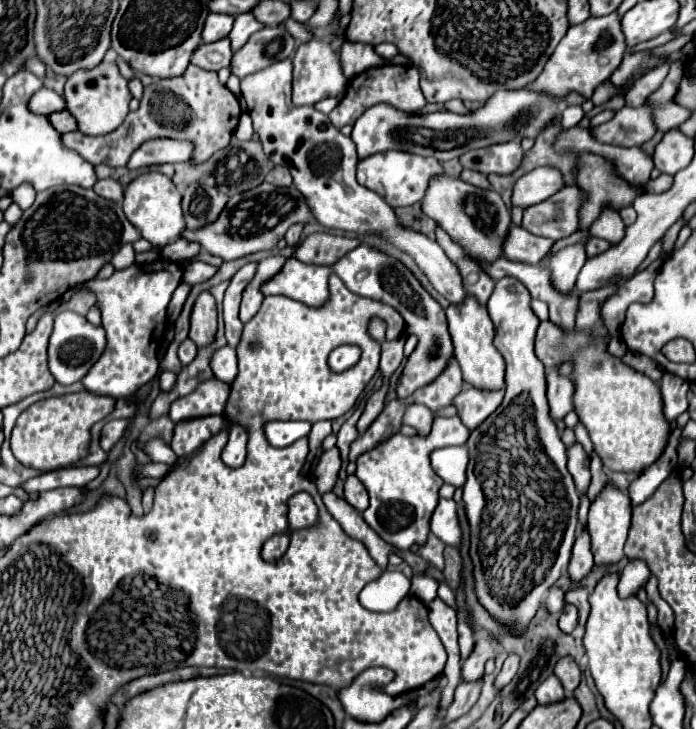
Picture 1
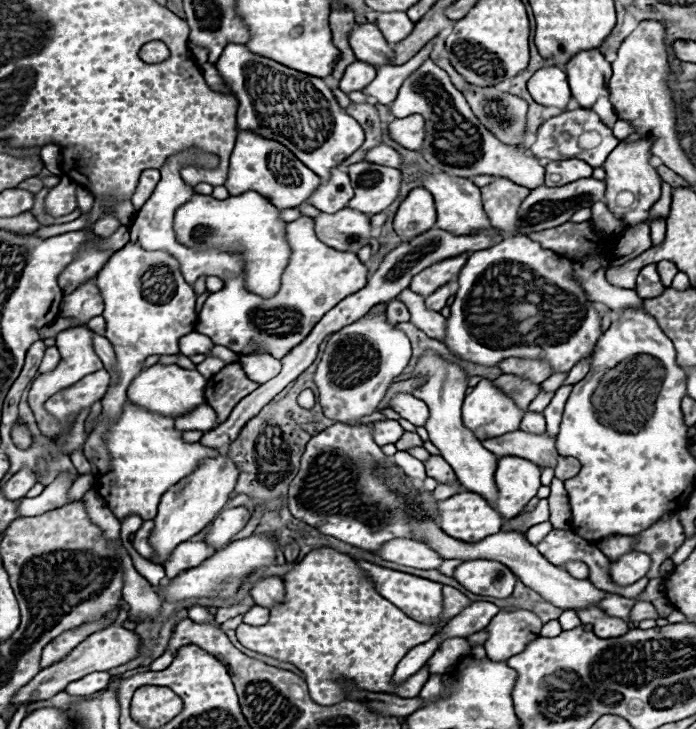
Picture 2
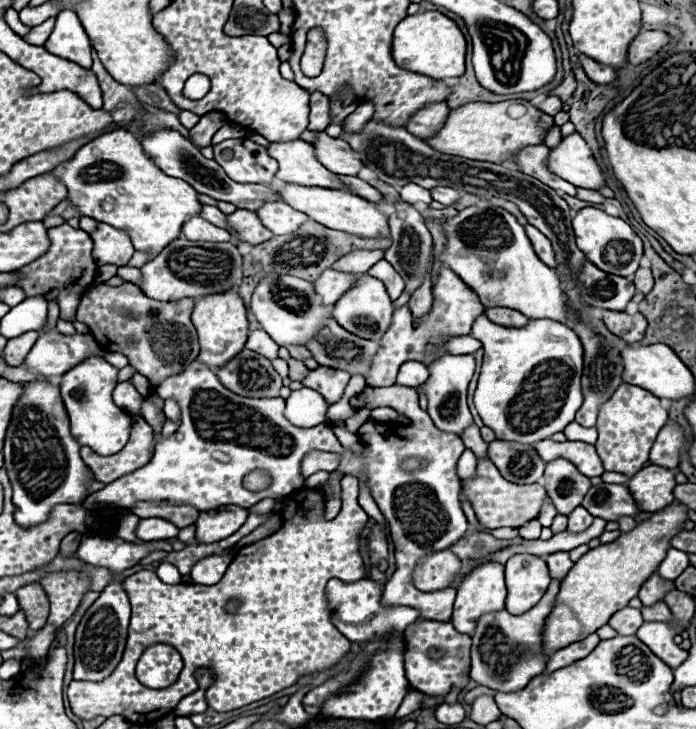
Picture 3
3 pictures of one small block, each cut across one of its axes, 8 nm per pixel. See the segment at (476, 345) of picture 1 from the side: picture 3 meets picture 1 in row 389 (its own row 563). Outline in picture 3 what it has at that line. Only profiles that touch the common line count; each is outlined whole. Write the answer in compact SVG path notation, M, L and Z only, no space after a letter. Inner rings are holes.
M482 562L476 568L472 568L468 574L464 574L462 582L456 588L456 602L454 602L454 614L452 624L462 634L472 634L476 628L476 620L484 612L496 612L504 608L506 600L506 584L504 584L504 566L498 562Z

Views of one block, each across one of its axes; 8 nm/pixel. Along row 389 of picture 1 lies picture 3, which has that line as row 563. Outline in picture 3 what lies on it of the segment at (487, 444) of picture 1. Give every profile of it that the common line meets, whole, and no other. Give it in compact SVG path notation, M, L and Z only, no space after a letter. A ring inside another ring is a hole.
M520 553L513 555L504 565L506 586L508 586L508 596L506 596L506 610L512 614L524 614L528 608L532 608L540 598L544 596L550 577L546 562L538 556Z

